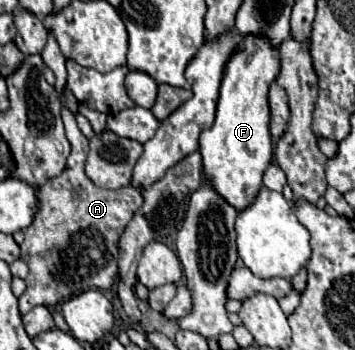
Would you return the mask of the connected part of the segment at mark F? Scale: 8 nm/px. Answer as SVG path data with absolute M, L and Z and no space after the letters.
M249 35L243 37L243 45L245 49L237 51L227 63L215 121L199 139L205 183L237 211L247 209L255 201L261 177L273 157L267 91L279 73L279 51L269 41Z

